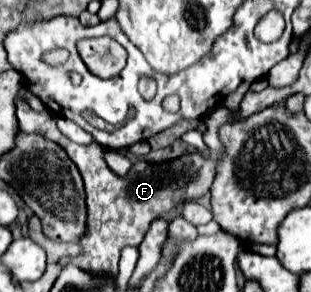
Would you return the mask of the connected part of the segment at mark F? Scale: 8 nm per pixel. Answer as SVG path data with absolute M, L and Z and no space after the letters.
M16 102L16 116L20 130L26 132L40 132L48 140L54 140L56 144L62 144L70 156L70 160L78 166L82 178L84 178L84 188L86 188L86 206L88 206L88 220L86 220L86 232L80 238L82 254L76 258L70 258L76 266L82 266L84 270L90 270L94 274L118 274L118 260L120 252L126 246L140 246L144 240L144 234L148 232L152 220L160 218L160 214L166 214L174 208L178 208L184 202L202 198L216 176L216 164L222 154L222 142L218 136L218 130L222 124L228 124L234 116L238 114L236 110L228 110L226 106L218 106L206 114L206 132L204 132L204 142L210 150L210 156L202 156L200 152L196 154L184 154L176 160L170 162L144 162L136 160L132 168L128 170L126 176L112 174L102 158L104 150L96 144L76 144L68 140L58 128L56 128L56 116L50 114L50 110L44 112L34 112L26 102Z

